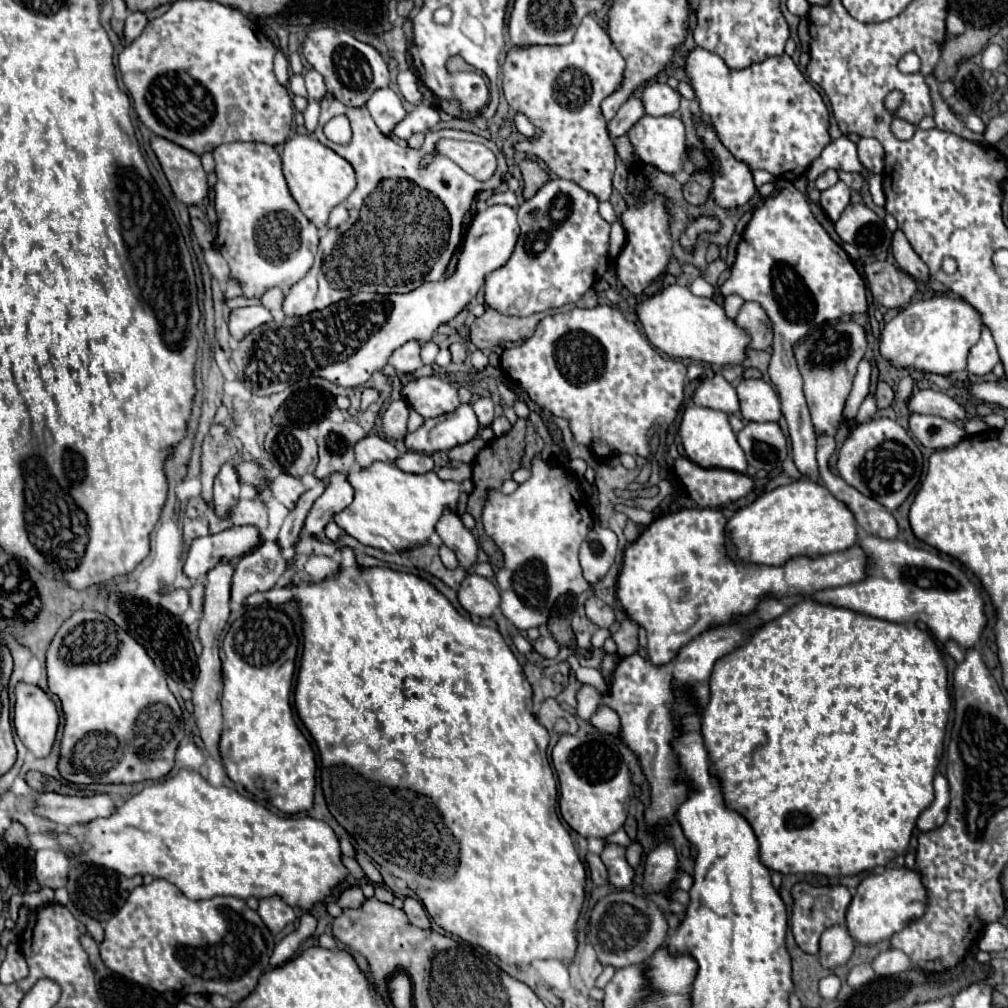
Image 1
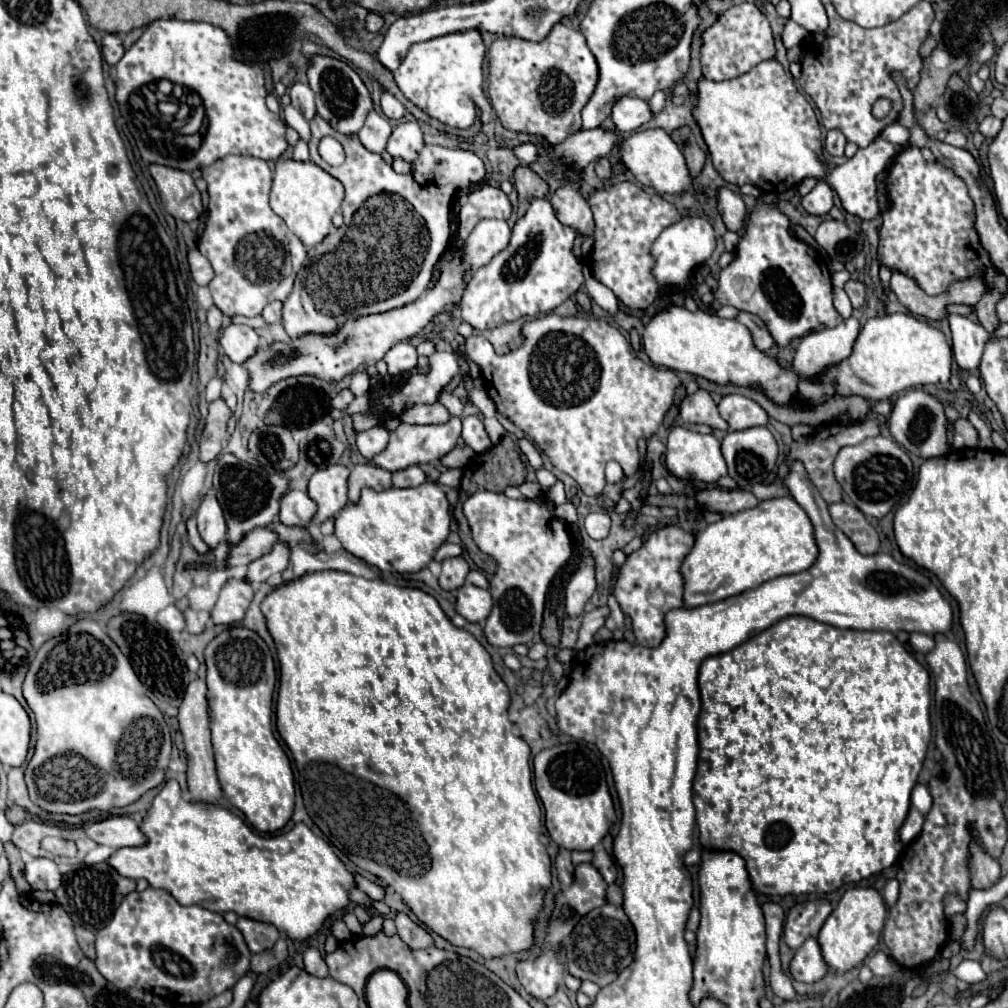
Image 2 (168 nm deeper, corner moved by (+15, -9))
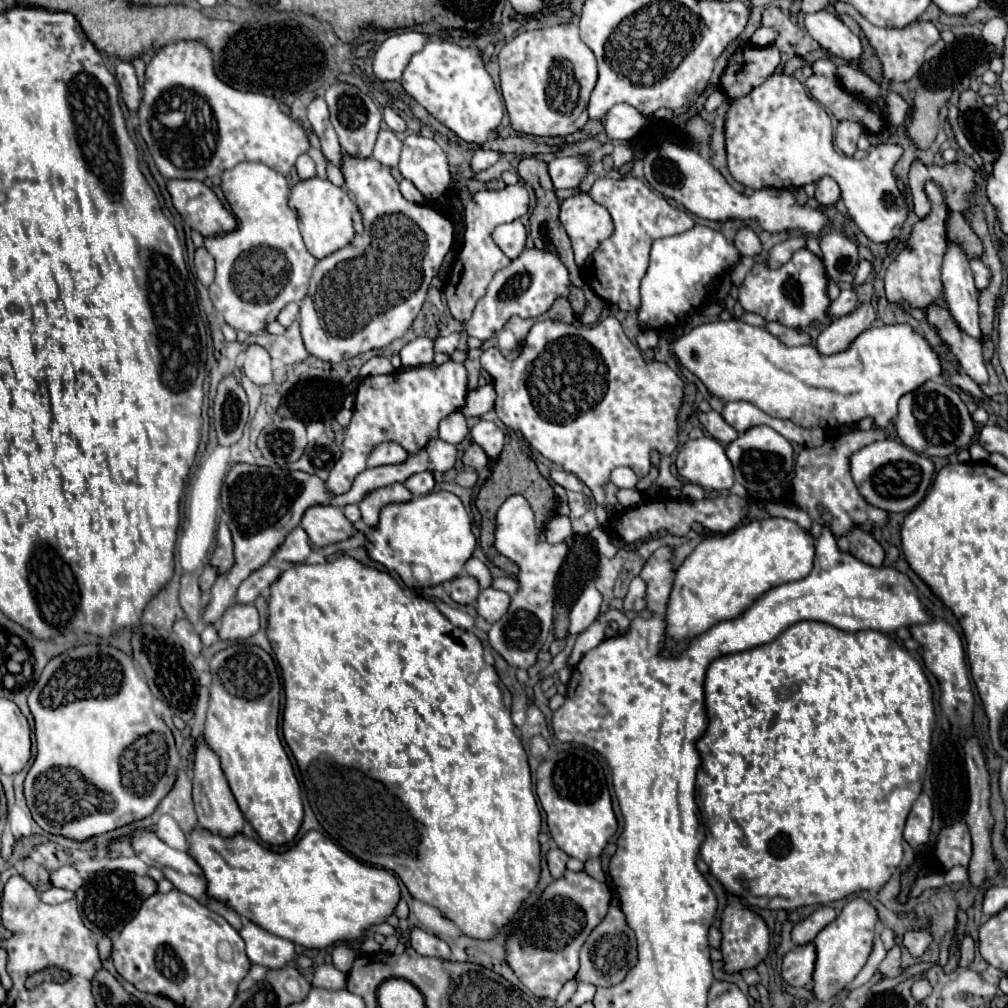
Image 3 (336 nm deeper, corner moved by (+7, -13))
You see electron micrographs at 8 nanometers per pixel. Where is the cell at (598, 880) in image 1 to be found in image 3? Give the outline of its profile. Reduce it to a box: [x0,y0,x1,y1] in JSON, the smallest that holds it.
[546,848,568,878]

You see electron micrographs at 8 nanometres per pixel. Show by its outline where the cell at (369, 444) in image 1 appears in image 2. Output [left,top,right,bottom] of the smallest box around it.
[348,464,392,502]

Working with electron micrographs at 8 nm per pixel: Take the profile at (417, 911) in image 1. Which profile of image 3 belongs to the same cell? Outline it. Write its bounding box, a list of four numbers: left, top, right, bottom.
[410,928,450,960]

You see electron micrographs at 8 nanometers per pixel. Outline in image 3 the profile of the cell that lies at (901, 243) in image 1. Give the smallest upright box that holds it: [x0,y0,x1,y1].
[928,306,988,384]

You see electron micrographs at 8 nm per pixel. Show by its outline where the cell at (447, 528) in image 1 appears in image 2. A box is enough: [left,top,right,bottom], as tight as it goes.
[440,556,470,592]

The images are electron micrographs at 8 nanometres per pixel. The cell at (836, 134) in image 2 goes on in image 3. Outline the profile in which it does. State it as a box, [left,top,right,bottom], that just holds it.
[836,120,864,156]

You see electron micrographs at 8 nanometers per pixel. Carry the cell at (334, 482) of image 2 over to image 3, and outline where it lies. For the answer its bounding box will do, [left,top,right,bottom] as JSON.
[326,360,466,494]

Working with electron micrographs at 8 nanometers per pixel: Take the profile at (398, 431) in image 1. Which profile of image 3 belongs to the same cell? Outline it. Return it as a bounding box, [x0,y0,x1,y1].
[368,442,408,466]

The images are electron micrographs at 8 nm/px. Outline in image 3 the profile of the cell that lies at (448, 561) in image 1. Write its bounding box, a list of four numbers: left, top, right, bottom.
[464,558,492,588]

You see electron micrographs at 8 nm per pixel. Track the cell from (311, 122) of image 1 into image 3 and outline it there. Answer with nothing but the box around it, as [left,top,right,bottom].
[296,154,316,180]

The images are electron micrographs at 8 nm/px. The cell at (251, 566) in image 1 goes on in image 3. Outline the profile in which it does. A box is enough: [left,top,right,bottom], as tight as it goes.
[218,604,260,640]

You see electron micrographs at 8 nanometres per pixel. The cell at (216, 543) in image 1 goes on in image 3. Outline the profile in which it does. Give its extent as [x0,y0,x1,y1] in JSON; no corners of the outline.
[276,528,312,562]

